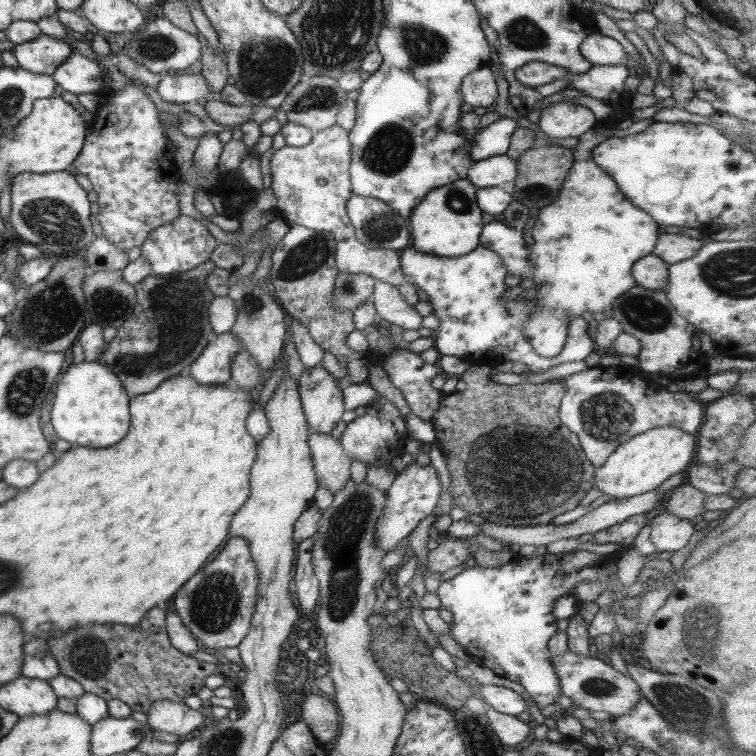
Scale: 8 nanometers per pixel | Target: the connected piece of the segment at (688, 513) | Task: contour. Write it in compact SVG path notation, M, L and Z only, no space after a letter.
M687 482L670 491L666 513L673 514L678 518L695 522L701 519L705 509L708 495Z

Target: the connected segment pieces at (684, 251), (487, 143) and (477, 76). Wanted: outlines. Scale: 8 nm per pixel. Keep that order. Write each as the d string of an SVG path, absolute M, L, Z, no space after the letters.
M661 231L652 253L658 255L668 265L692 258L703 247L700 239Z
M500 118L474 137L473 148L470 151L474 162L488 157L504 154L509 149L511 135L517 126L514 119Z
M489 66L478 68L474 73L463 78L461 84L463 99L466 104L490 107L498 98L498 84L493 70Z

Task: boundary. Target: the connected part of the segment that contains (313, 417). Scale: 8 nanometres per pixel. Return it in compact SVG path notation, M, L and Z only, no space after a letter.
M322 364L304 369L299 395L310 432L330 433L340 422L345 412L342 386Z

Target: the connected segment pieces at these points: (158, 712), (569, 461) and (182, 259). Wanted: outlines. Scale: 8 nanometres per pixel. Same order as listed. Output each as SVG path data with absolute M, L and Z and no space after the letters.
M166 699L151 702L145 714L152 730L170 732L176 736L190 734L192 730L202 728L210 721L185 702L172 702Z
M487 366L469 367L460 376L466 383L466 388L462 392L452 392L445 395L440 401L438 411L434 413L432 424L435 427L436 442L440 442L443 455L448 463L448 470L451 474L451 494L455 500L456 506L465 510L467 515L478 515L484 517L487 521L502 526L532 527L545 525L553 522L553 518L568 512L577 507L586 493L594 486L594 473L597 469L583 452L579 438L575 436L559 418L559 410L562 397L565 395L566 388L562 381L546 381L545 383L520 383L517 385L501 385L492 381L487 374Z
M180 213L172 222L162 223L141 244L141 255L150 262L152 276L168 276L172 273L192 270L210 260L210 254L218 242L210 231L198 220Z

